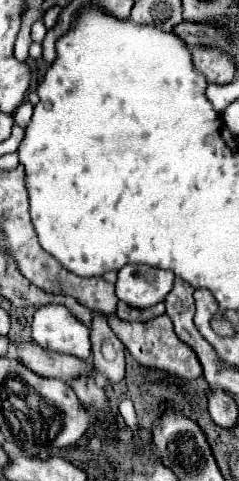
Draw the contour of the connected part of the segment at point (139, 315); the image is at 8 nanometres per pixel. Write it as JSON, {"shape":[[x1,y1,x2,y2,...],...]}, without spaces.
{"shape":[[120,301,116,315,122,321,148,321,148,319,154,319,154,317,164,315,164,313,166,313,166,305,164,303,158,303,152,309,134,309,134,307,130,307,130,305]]}

